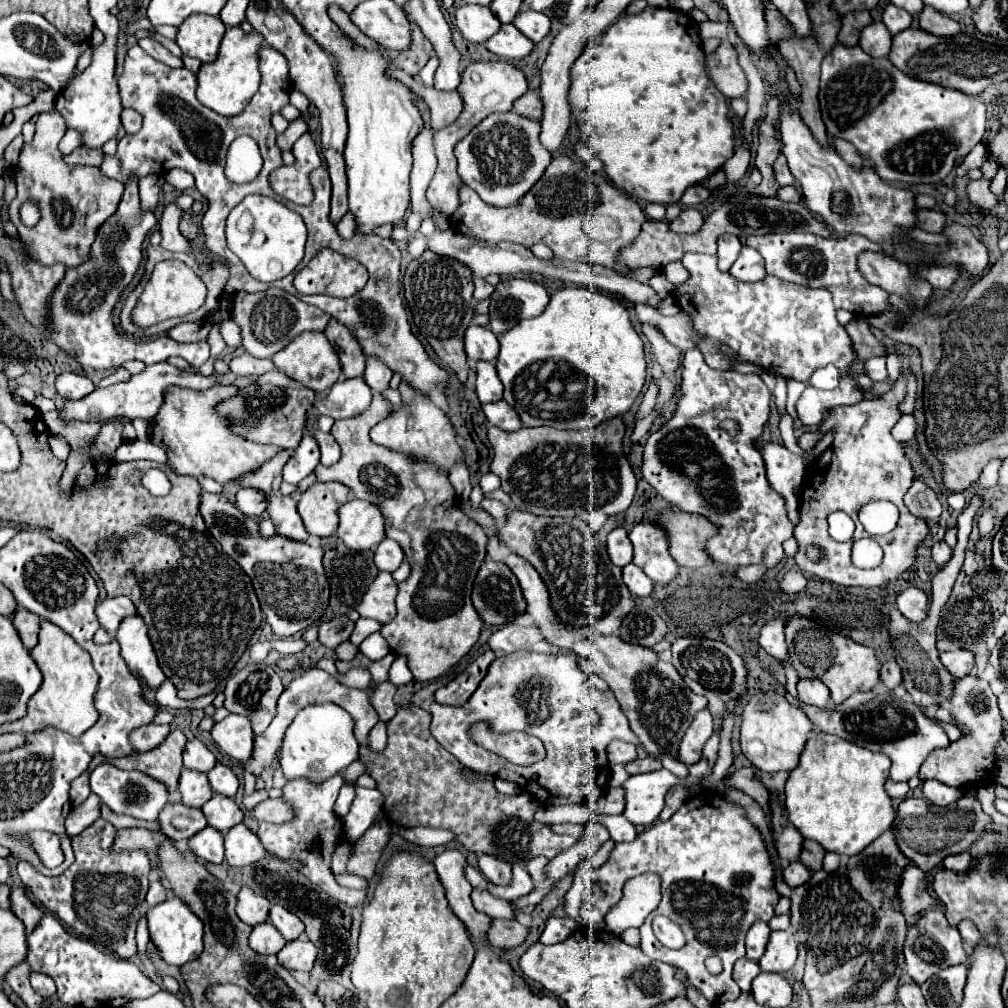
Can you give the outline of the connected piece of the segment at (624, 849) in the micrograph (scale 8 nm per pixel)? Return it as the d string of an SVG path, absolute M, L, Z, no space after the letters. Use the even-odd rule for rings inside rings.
M701 791L687 799L669 821L657 821L641 831L635 841L615 845L605 867L591 873L591 881L585 881L583 893L583 897L597 897L597 893L599 899L603 897L603 919L621 899L621 889L627 879L645 871L659 873L663 879L663 899L641 927L643 953L683 969L689 983L715 1005L739 997L741 991L731 979L731 971L735 961L745 957L745 933L755 921L767 923L775 915L779 901L773 857L759 829L745 817L741 805L727 801L719 791ZM655 915L667 915L681 925L687 937L683 949L667 949L653 937L651 919ZM709 955L717 955L723 961L719 975L707 973L703 961Z

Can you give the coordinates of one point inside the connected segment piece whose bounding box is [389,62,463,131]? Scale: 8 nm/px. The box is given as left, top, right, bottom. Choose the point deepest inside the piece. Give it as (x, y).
(445, 106)

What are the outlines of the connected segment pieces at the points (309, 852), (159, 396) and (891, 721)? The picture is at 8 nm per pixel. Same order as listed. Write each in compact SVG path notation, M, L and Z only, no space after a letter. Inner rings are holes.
M335 773L333 777L325 779L323 783L311 783L309 779L299 779L299 781L289 781L283 787L283 797L291 799L291 805L295 807L297 817L291 823L285 825L273 825L273 823L259 823L257 837L265 845L265 849L273 855L279 855L283 859L295 859L303 863L303 875L311 879L315 885L319 885L325 893L335 897L337 901L345 901L349 907L361 905L365 901L365 891L355 891L355 889L345 889L337 885L331 873L331 855L337 847L337 841L341 837L341 821L333 811L335 799L339 795L339 789L343 785L343 775ZM321 833L327 833L331 837L325 837L321 841Z
M153 363L147 365L141 373L131 375L129 381L125 383L117 383L111 385L107 389L95 389L93 393L89 393L83 399L77 401L67 401L65 409L61 409L61 415L65 419L79 419L79 421L109 421L109 419L153 419L155 413L159 411L159 407L163 405L165 399L165 391L167 387L177 385L177 387L185 387L185 389L209 389L219 385L219 379L215 375L201 375L201 373L189 373L189 371L181 371L169 363Z
M877 695L875 699L863 703L861 707L857 709L851 709L851 711L845 711L845 713L829 713L829 711L823 711L819 707L813 707L813 705L807 705L809 711L807 717L813 721L815 729L817 731L823 731L823 733L831 733L831 735L837 735L837 737L845 737L847 741L851 743L857 743L859 747L867 747L871 751L877 751L877 753L883 753L887 755L893 765L891 765L891 779L893 781L909 781L913 775L919 775L919 767L921 763L925 761L925 757L933 751L933 749L945 749L951 741L945 733L945 729L931 721L919 705L915 705L911 699L899 699L899 697L893 697L893 695Z

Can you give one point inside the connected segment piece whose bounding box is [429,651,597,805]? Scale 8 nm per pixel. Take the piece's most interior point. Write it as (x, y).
(524, 691)

